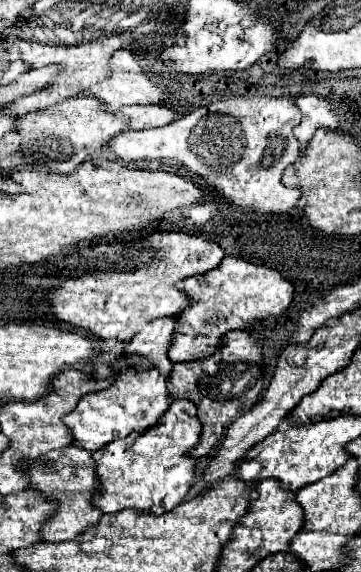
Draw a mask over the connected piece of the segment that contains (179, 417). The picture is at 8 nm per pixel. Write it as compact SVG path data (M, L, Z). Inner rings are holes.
M186 398L174 400L174 406L158 420L158 426L130 434L130 438L114 440L102 450L94 452L96 472L102 482L102 492L96 496L96 506L108 512L136 508L146 512L168 512L188 496L196 484L198 460L190 454L196 448L202 424L198 420L198 406Z

